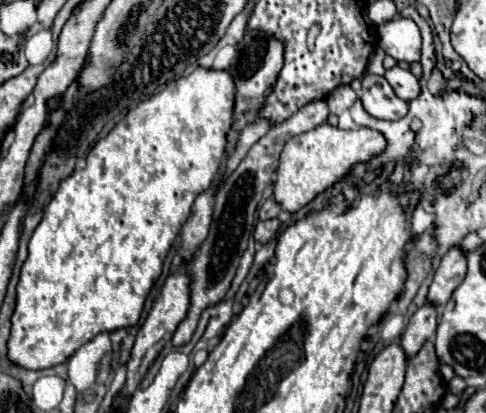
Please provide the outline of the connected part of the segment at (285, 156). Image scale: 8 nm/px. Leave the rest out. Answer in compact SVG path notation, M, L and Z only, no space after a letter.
M328 123L300 133L292 137L280 155L280 165L276 169L276 183L274 183L274 201L288 213L298 211L308 201L312 201L318 193L340 181L352 165L358 161L368 161L370 157L382 153L386 147L386 139L382 133L368 129L368 127L356 127L350 131L342 131L338 127L332 127Z

